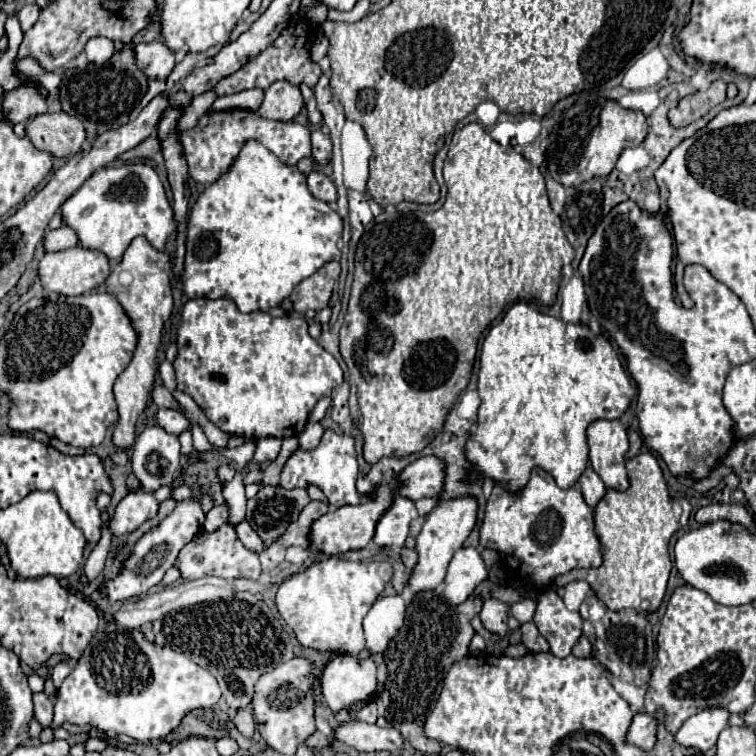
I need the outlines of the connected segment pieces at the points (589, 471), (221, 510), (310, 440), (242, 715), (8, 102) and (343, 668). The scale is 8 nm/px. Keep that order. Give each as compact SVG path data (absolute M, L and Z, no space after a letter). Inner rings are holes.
M586 468L578 480L578 488L584 494L584 500L590 508L594 508L598 504L598 500L604 496L606 492L606 484L602 482L602 478L594 472L594 468Z
M222 504L222 506L214 506L208 514L206 514L206 522L204 522L204 532L216 532L222 524L226 524L228 522L228 508L226 508L226 504Z
M308 422L306 428L304 428L304 432L298 436L300 446L306 448L306 450L316 448L318 442L320 442L320 438L322 438L322 432L324 432L324 428L320 426L320 422Z
M240 708L240 710L236 710L236 714L234 714L232 722L236 724L236 728L238 728L246 738L252 738L256 724L254 724L252 710L250 710L250 708Z
M24 78L22 86L6 92L2 110L12 124L28 122L32 116L48 110L48 98L44 98L32 78Z
M336 654L324 668L322 672L322 696L324 696L324 702L330 706L330 710L342 710L354 702L362 702L366 698L372 696L372 692L376 690L376 666L374 662L364 656L356 658L356 656L350 656L350 654Z

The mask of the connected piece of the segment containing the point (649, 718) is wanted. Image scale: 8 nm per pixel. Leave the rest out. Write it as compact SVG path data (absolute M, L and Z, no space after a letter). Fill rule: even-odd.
M640 712L634 716L632 726L628 730L628 742L644 748L646 752L654 748L656 744L656 730L658 730L658 718L654 714Z

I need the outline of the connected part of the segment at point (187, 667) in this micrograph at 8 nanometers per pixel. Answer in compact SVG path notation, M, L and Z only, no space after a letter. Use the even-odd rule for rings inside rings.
M108 622L104 630L98 630L90 644L86 646L80 660L74 664L74 670L70 676L62 682L56 694L54 704L54 720L52 730L60 728L64 722L70 724L90 724L92 728L98 728L106 734L106 738L116 738L120 734L126 734L138 742L150 742L150 740L162 740L172 730L180 726L186 714L190 714L196 708L212 708L220 700L220 686L216 678L184 654L174 652L168 646L158 646L156 642L148 642L146 636L140 630L126 630L122 624Z

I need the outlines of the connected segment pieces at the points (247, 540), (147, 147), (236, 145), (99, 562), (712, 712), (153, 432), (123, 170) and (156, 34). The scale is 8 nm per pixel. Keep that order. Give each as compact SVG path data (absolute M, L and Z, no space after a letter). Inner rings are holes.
M248 522L238 524L236 530L238 530L238 538L242 540L242 544L244 544L248 550L252 550L252 552L260 552L260 550L266 546L266 544L256 536L256 532L250 528Z
M150 136L148 140L144 140L142 144L138 144L136 148L124 152L122 156L118 156L122 162L128 162L128 160L138 160L138 158L150 158L156 162L161 168L164 166L164 158L161 151L160 141L157 136Z
M210 110L206 112L198 124L190 130L182 130L178 134L178 142L182 144L184 150L184 158L188 162L188 174L194 182L198 184L212 184L218 180L220 174L224 174L232 160L234 154L240 150L240 146L248 140L248 138L256 138L260 140L270 152L274 152L276 156L280 156L280 160L284 160L286 164L298 164L304 156L312 154L312 146L310 146L310 128L298 122L274 122L274 120L266 120L260 118L256 112L248 112L248 110Z
M102 528L102 538L96 544L96 548L90 552L90 556L86 560L86 566L84 566L84 572L86 572L88 582L94 582L100 576L100 572L104 568L106 554L108 554L108 548L110 548L110 530L108 528Z
M708 708L702 710L678 728L674 740L682 746L700 748L702 752L712 748L718 740L718 734L728 726L728 710L726 708Z
M146 426L134 442L132 470L146 492L174 482L180 460L180 442L162 426Z
M144 162L106 166L96 170L64 204L64 224L74 228L84 248L96 248L110 260L120 260L136 236L146 236L150 244L164 250L168 236L176 230L174 212L156 170Z
M152 22L152 24L148 24L148 28L140 30L140 32L134 36L134 44L140 44L140 42L154 42L154 40L160 38L160 32L162 32L160 22Z

